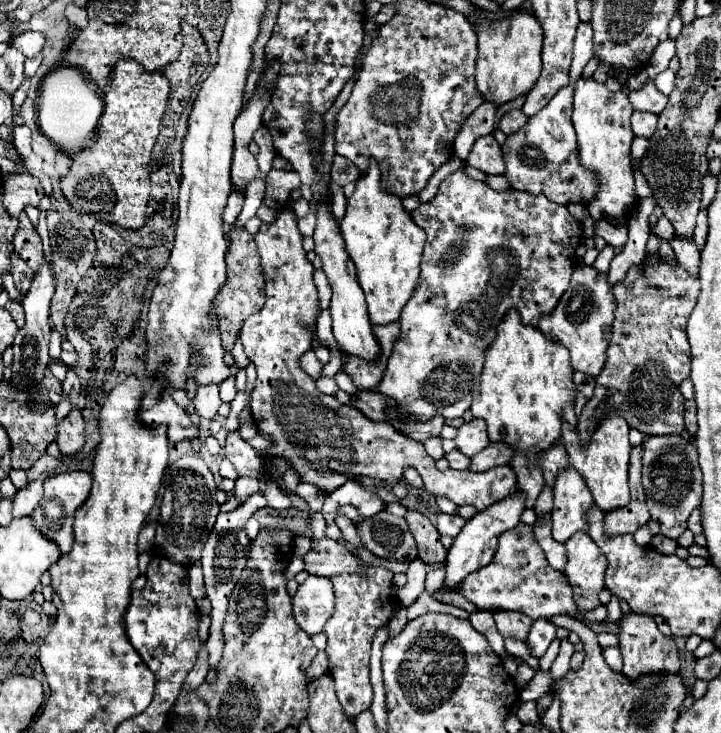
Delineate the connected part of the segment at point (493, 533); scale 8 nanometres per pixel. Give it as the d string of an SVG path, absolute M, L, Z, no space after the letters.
M520 491L510 493L508 497L500 499L498 503L492 503L492 507L478 511L472 519L466 521L466 525L462 527L462 531L454 537L454 543L448 551L448 559L446 559L446 579L444 579L444 589L446 591L454 591L456 585L472 571L488 565L492 561L492 555L496 553L496 543L498 543L498 535L506 529L512 529L520 523L520 515L524 511L524 495L520 495Z

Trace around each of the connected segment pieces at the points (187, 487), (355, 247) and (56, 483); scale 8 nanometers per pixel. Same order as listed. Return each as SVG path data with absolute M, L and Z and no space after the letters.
M194 455L180 457L172 463L172 469L166 475L166 489L160 507L160 521L156 525L156 549L168 555L172 561L190 567L200 559L200 551L216 523L220 505L214 497L216 483L208 465Z
M370 159L368 171L356 179L356 191L348 199L346 205L346 215L340 221L340 231L346 241L346 251L350 259L356 265L358 271L358 281L360 287L366 293L368 301L368 313L370 313L370 323L372 325L384 325L390 321L396 321L400 317L402 307L410 299L416 283L418 283L418 273L420 273L420 259L422 259L422 249L424 249L424 229L412 223L412 215L402 207L402 199L398 195L392 195L382 187L382 175L376 159Z
M66 471L52 475L50 479L44 481L44 497L38 503L36 511L32 513L32 519L36 527L52 541L58 543L62 553L68 553L74 543L74 533L72 533L72 523L74 523L74 511L84 503L84 499L90 493L90 473L88 471Z

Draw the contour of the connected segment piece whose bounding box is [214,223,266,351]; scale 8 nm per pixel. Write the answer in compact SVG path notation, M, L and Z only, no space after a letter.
M232 223L232 231L228 235L228 253L226 253L226 265L228 265L228 279L224 287L220 287L214 303L214 311L218 317L218 331L221 334L222 346L225 351L231 351L234 347L236 333L240 331L240 325L250 317L252 313L260 311L266 297L264 297L264 277L260 267L260 257L256 251L254 237L248 235L242 227Z

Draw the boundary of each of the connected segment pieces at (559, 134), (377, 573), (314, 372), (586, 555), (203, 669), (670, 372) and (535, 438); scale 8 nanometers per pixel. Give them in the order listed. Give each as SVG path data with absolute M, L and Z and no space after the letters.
M580 23L576 31L576 41L574 41L574 59L572 59L572 69L570 69L570 83L562 87L550 103L532 115L526 123L524 129L512 133L506 143L502 145L504 153L504 163L506 171L504 177L514 189L524 189L534 195L544 193L548 199L560 203L560 205L570 205L570 203L588 203L596 195L598 183L592 173L588 173L580 161L578 161L578 149L576 149L576 133L570 121L572 115L572 91L576 85L576 79L580 79L584 65L592 57L592 25L590 23Z
M368 565L368 577L364 575L334 575L334 593L336 593L336 609L328 623L324 625L324 633L328 637L326 653L330 657L330 675L336 683L336 695L340 705L350 717L356 717L360 711L368 709L372 703L372 683L370 683L370 645L374 631L390 621L396 611L396 603L392 601L390 585L394 573Z
M312 349L300 357L300 367L302 367L312 379L318 379L318 375L320 375L320 371L322 371L322 365L320 365L320 361L316 359L316 355L314 355Z
M582 531L566 541L566 551L568 563L564 575L570 585L578 585L584 591L584 595L576 597L576 603L584 611L590 611L600 605L596 593L604 587L604 567L608 567L608 559L604 559L592 537Z
M202 641L202 643L200 643L200 651L198 651L198 659L196 659L196 667L192 667L190 675L186 677L184 687L188 687L188 689L198 687L200 683L206 681L208 671L210 671L210 667L208 667L208 647L206 647L206 643Z
M646 263L634 265L626 273L626 279L614 287L616 319L612 323L604 371L596 377L594 397L578 417L582 441L590 437L594 429L594 409L604 397L610 397L610 407L644 435L680 435L684 431L682 415L686 399L678 385L690 375L686 321L696 305L698 291L698 279L690 277L682 267L672 269L666 263L660 263L660 267L650 267Z
M512 307L496 327L496 339L484 353L480 377L480 395L472 401L472 415L488 423L490 441L504 441L516 450L512 469L518 477L518 489L528 495L526 507L534 507L542 491L544 477L537 459L539 454L560 439L560 425L566 419L576 425L574 383L570 353L564 345L548 339L538 327L522 325L520 313Z

